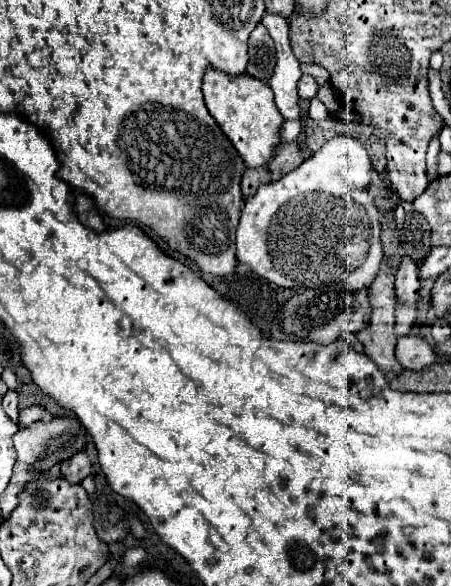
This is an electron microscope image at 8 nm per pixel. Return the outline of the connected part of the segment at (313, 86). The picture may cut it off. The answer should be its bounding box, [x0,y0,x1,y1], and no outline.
[298,76,318,100]

